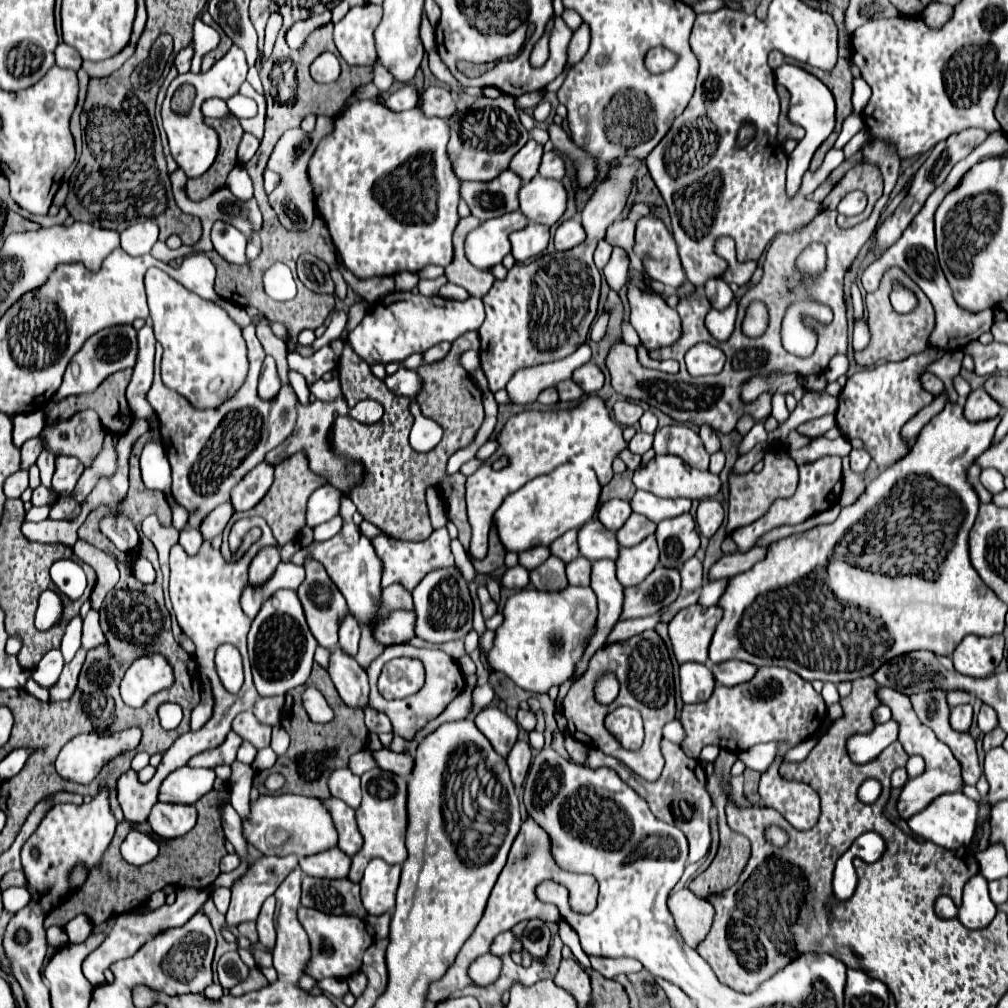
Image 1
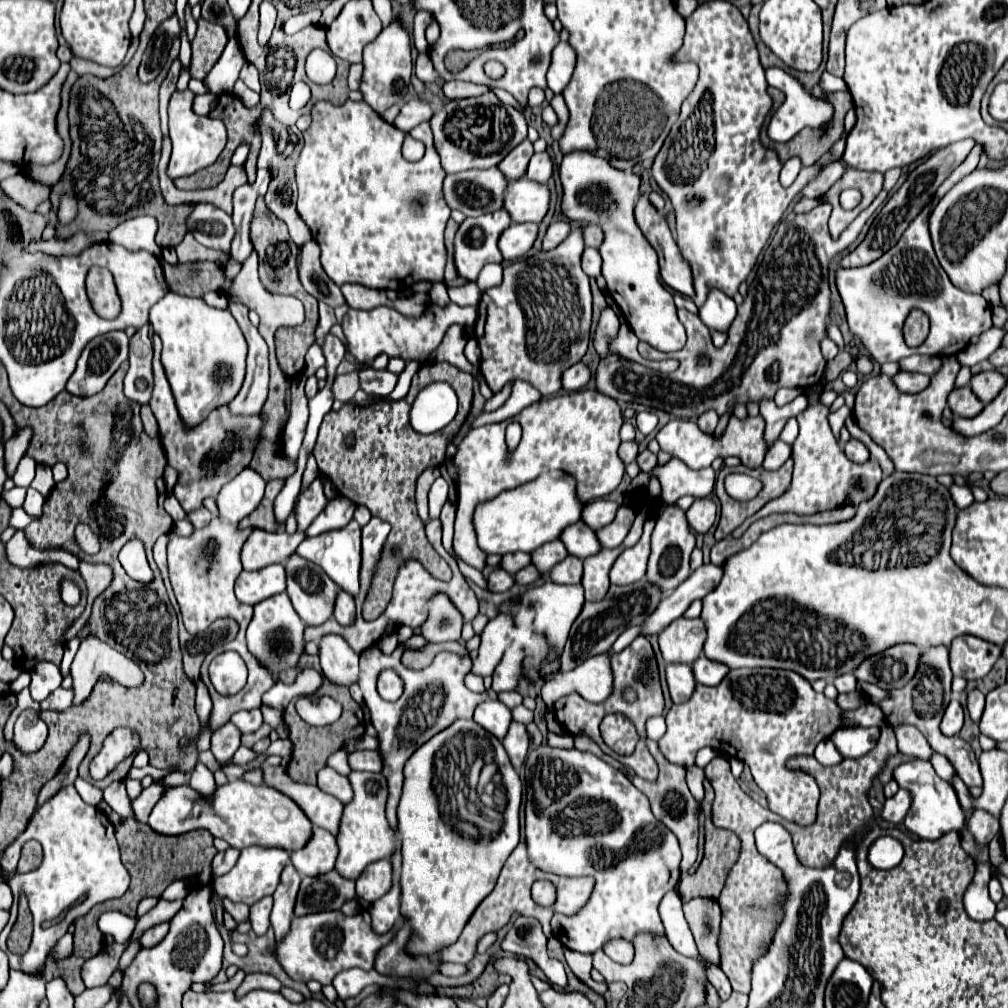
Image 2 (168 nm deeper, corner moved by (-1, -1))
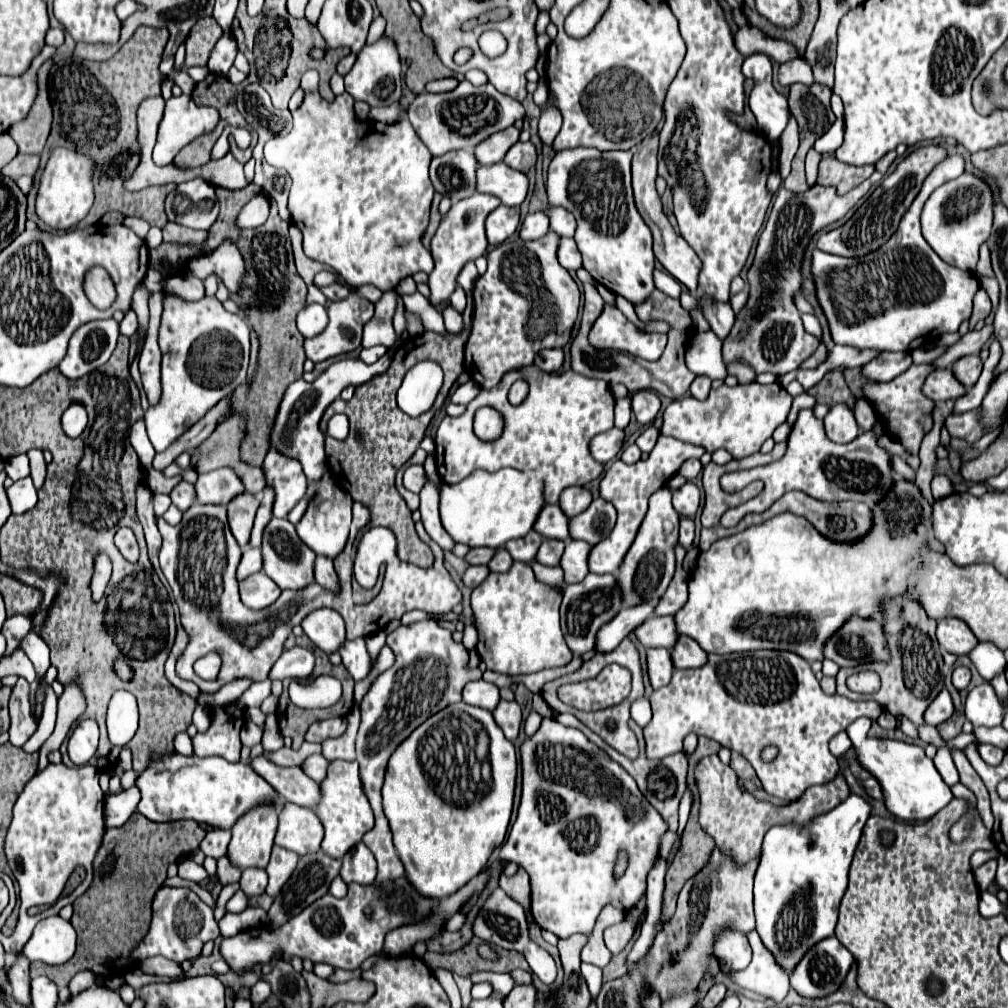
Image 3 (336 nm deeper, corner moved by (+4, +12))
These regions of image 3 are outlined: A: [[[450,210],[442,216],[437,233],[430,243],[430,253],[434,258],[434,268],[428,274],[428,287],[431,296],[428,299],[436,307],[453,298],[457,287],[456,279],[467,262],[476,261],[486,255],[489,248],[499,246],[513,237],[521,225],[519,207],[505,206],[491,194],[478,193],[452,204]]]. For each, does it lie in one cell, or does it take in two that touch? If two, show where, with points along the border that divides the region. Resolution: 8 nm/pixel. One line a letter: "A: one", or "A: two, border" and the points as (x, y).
A: two, border (501, 202), (484, 222), (486, 239), (490, 247)

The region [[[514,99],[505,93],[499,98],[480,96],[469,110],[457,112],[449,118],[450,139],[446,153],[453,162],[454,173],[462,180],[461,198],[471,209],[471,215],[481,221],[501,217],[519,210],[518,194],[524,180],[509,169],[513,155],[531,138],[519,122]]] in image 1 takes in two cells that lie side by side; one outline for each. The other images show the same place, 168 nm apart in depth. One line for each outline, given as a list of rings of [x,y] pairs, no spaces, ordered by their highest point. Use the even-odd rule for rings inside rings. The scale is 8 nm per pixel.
[[[505,93],[494,99],[482,95],[469,110],[458,111],[449,118],[450,139],[446,153],[449,153],[454,173],[460,180],[490,182],[502,171],[510,170],[513,155],[531,138],[531,134],[519,122],[518,110],[514,99]]]
[[[510,169],[502,171],[501,174],[497,175],[497,178],[490,182],[462,181],[460,193],[462,200],[471,209],[471,215],[481,221],[486,221],[501,217],[502,214],[519,210],[518,194],[523,184],[524,180]]]

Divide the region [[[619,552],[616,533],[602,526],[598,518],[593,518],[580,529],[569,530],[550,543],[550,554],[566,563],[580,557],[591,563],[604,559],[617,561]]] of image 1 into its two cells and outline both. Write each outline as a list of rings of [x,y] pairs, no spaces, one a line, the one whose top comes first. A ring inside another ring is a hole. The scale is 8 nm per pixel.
[[[598,518],[578,529],[578,545],[582,557],[591,563],[604,559],[617,561],[620,552],[616,533],[602,526]]]
[[[571,529],[555,542],[550,543],[550,554],[566,563],[572,562],[574,558],[582,557],[578,545],[578,529]]]

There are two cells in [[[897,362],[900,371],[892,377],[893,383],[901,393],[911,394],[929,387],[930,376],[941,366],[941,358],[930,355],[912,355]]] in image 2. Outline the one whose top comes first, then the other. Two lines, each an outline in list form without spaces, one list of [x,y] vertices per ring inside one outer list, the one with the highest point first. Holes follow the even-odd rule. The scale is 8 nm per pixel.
[[[912,355],[900,359],[898,365],[900,365],[900,371],[911,371],[917,373],[923,373],[928,376],[932,376],[938,372],[941,366],[941,358],[939,356],[933,357],[930,355]]]
[[[899,371],[892,379],[901,393],[918,393],[929,387],[930,383],[930,376],[911,371]]]

